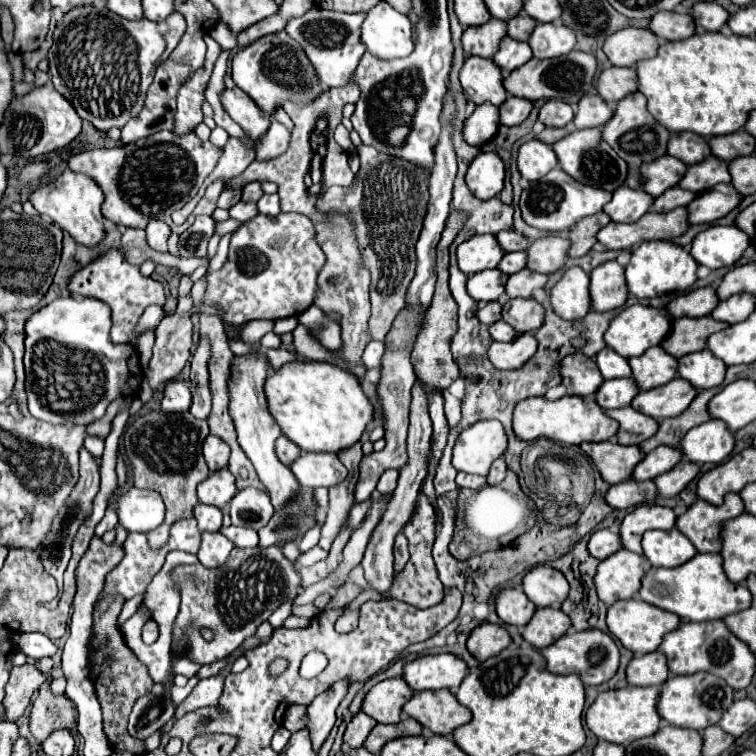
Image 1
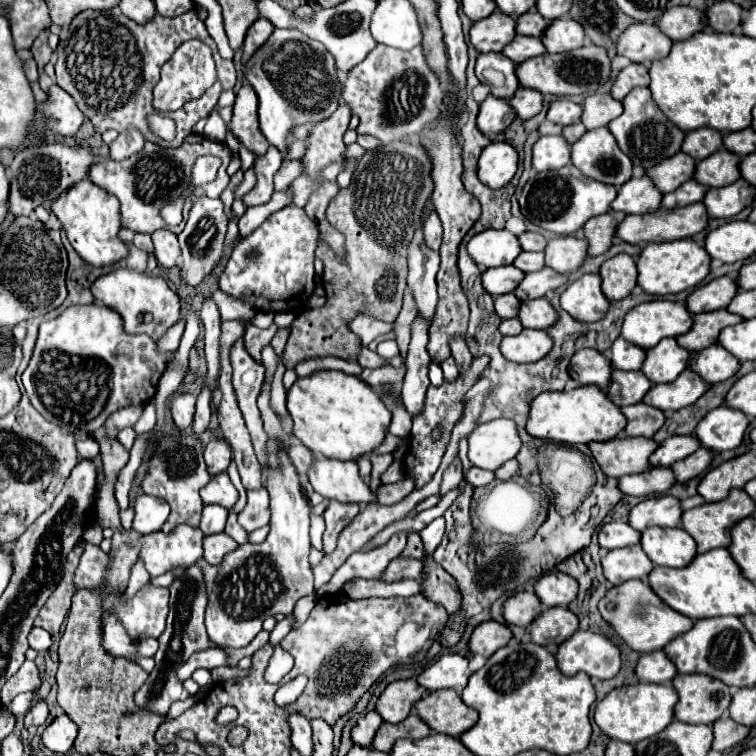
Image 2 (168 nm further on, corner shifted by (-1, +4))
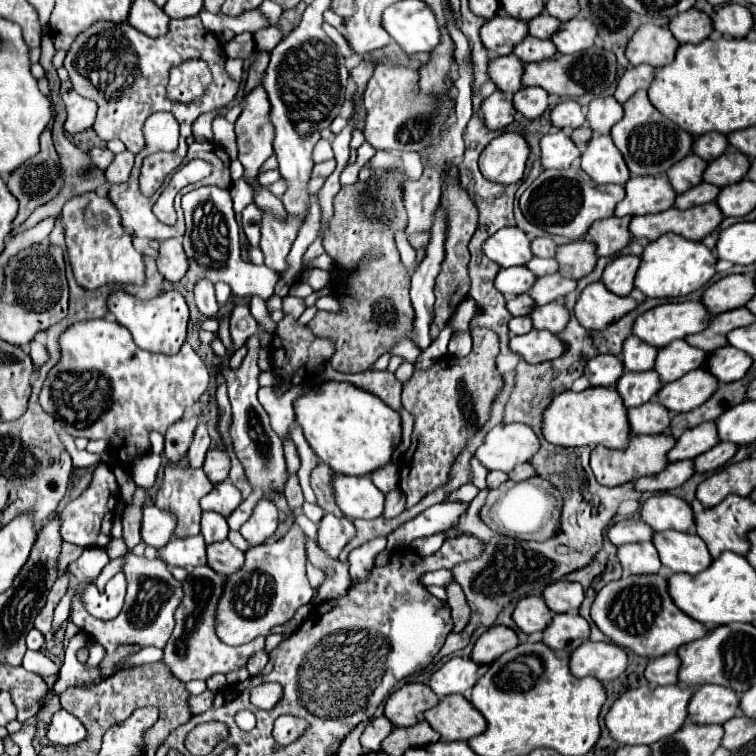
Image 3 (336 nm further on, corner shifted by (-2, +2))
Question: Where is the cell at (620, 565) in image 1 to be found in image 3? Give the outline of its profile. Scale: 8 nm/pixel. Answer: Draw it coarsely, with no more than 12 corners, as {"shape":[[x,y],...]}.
{"shape":[[653,542],[619,546],[619,562],[631,574],[657,574]]}

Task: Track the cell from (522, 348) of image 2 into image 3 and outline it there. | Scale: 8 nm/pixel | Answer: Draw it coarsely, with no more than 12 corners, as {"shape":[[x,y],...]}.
{"shape":[[547,330],[513,336],[509,348],[529,364],[555,360],[563,342]]}

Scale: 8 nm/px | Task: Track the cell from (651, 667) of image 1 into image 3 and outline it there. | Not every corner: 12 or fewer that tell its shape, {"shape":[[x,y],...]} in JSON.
{"shape":[[675,652],[655,658],[645,670],[653,686],[677,682],[681,660]]}

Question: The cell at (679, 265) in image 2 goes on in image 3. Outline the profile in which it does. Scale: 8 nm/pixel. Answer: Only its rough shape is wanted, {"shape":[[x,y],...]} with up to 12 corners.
{"shape":[[667,232],[645,248],[635,288],[687,296],[713,278],[703,242]]}

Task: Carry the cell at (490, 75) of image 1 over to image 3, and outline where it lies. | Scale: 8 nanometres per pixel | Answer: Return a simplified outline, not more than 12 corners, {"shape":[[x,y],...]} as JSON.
{"shape":[[495,56],[489,76],[511,98],[521,88],[523,62]]}

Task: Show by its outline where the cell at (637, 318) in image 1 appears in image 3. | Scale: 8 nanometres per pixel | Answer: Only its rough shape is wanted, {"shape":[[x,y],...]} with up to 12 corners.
{"shape":[[669,302],[641,314],[633,334],[657,348],[701,332],[701,302]]}

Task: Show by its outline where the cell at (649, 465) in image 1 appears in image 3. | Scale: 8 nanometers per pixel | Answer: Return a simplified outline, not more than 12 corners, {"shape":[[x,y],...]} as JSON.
{"shape":[[715,422],[685,430],[669,462],[697,458],[719,444]]}

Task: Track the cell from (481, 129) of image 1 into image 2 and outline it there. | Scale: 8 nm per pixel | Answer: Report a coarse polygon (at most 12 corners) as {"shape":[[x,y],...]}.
{"shape":[[488,96],[476,124],[484,136],[504,132],[516,114],[508,100]]}

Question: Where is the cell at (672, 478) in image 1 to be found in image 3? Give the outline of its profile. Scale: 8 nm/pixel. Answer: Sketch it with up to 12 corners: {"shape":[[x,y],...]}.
{"shape":[[719,442],[697,456],[695,470],[711,472],[737,452],[733,442]]}

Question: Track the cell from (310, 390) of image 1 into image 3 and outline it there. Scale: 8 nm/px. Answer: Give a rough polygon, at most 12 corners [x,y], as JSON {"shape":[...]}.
{"shape":[[347,382],[295,400],[313,452],[369,476],[401,442],[401,416]]}

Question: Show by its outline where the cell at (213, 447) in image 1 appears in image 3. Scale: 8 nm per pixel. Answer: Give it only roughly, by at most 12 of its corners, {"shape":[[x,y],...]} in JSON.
{"shape":[[209,450],[203,472],[213,484],[227,480],[229,456]]}

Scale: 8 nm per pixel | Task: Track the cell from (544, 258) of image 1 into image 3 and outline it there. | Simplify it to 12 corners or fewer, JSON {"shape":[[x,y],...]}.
{"shape":[[595,244],[559,246],[561,276],[581,280],[597,264]]}

